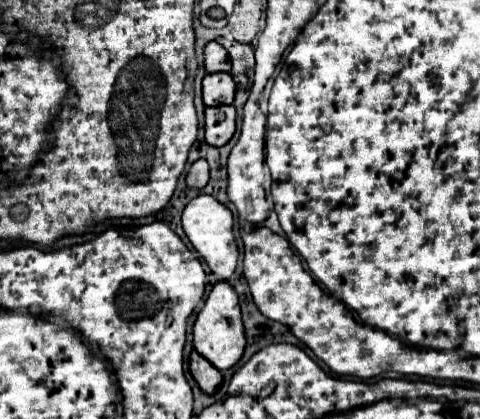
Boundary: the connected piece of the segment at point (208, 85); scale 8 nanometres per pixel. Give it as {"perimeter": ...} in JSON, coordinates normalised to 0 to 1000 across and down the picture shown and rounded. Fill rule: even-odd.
{"perimeter":[[[452,172],[431,177],[423,186],[423,243],[427,253],[460,253],[460,248],[485,248],[490,229],[490,196],[481,177]]]}

